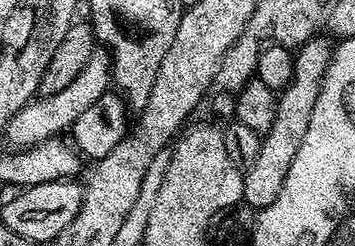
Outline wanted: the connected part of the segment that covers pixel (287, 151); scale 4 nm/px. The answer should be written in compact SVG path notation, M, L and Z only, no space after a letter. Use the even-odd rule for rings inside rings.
M327 36L313 37L294 51L293 80L284 90L278 91L277 116L273 116L273 128L262 135L263 143L261 152L257 152L257 160L253 160L249 169L243 171L243 202L252 211L269 208L269 204L281 196L285 176L289 176L289 168L293 164L293 156L297 156L297 148L301 148L301 140L305 140L309 116L313 116L313 104L317 104L317 96L323 87L323 77L331 63L332 53L333 42Z

